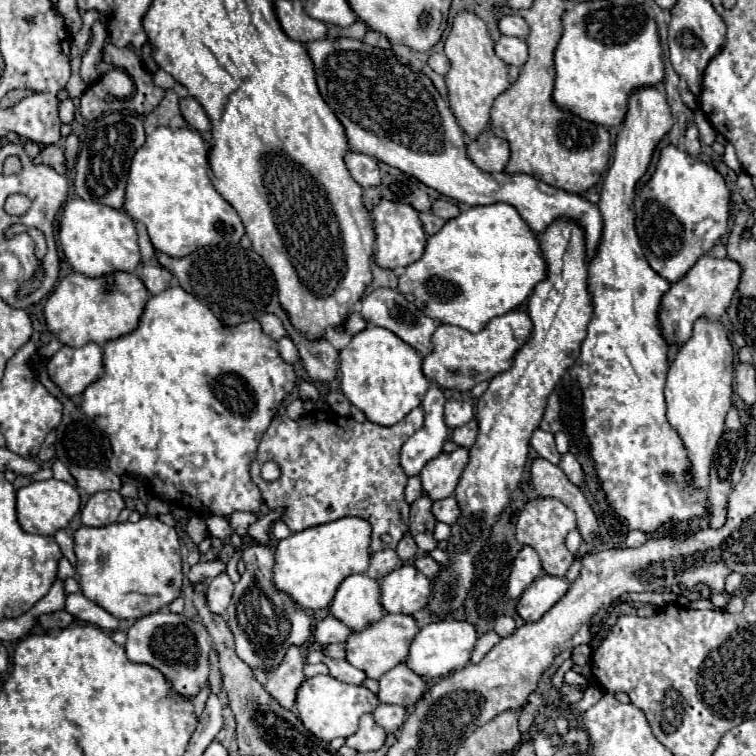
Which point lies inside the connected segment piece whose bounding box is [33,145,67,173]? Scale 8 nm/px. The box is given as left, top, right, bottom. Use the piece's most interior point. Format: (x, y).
(52, 155)

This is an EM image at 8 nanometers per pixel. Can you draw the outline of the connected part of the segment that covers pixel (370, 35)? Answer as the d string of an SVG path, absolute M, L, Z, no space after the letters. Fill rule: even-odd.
M367 31L365 37L363 37L363 43L373 45L373 47L381 47L381 49L389 49L391 47L387 37L383 37L381 33L375 33L375 31Z

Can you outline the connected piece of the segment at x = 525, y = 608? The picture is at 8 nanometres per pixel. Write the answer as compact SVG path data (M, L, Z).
M537 577L517 601L517 611L521 619L539 621L567 593L567 589L569 581L565 577Z

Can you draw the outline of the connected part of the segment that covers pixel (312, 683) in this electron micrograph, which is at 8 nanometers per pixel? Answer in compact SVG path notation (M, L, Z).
M315 675L309 677L301 683L297 689L297 699L295 699L295 709L297 717L305 725L307 731L311 731L315 737L323 741L331 741L335 737L349 737L359 729L359 717L363 713L371 713L379 705L379 699L375 693L361 685L347 685L331 675Z

